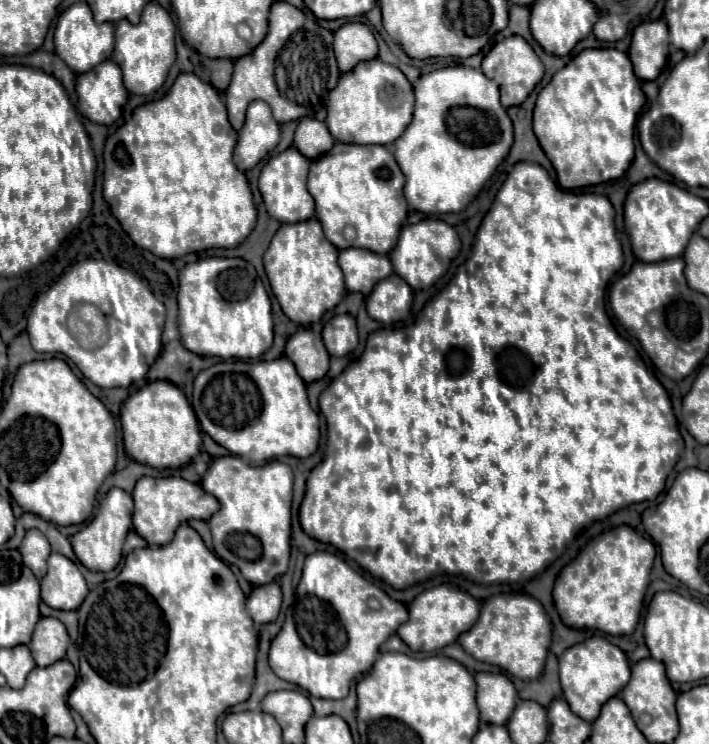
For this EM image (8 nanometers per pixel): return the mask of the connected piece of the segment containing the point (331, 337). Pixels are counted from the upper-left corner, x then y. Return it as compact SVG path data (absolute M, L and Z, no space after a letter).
M338 314L328 320L322 328L322 338L330 356L346 356L348 352L352 352L358 346L358 330L354 316Z

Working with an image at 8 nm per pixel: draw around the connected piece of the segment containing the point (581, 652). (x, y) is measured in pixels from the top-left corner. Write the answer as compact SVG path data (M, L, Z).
M592 636L580 644L570 646L562 656L560 656L560 684L564 698L568 700L572 712L576 712L582 720L596 720L600 714L602 704L620 694L624 684L630 680L630 664L626 654L612 642L600 636Z

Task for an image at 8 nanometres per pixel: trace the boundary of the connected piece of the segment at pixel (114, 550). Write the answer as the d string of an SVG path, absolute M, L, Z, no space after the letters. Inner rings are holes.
M112 488L104 500L100 502L100 508L96 512L96 516L82 528L78 530L74 536L70 536L72 548L76 558L88 568L88 570L100 570L100 572L110 572L118 566L120 558L122 558L122 544L124 544L124 536L132 526L132 496L128 492L124 492L122 488Z

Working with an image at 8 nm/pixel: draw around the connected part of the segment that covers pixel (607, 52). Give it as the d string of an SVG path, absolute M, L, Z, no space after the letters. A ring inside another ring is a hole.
M588 48L558 70L550 84L542 88L534 108L534 134L552 162L558 184L564 190L602 184L620 178L634 158L634 126L644 106L640 80L632 72L630 58L616 48Z

